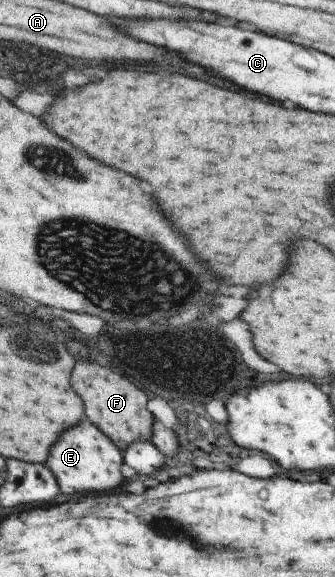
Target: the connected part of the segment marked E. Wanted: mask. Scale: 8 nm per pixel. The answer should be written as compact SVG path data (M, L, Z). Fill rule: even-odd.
M84 419L80 424L66 428L66 432L60 432L58 440L54 440L54 444L50 446L45 460L45 465L54 475L60 492L66 496L100 494L120 488L125 479L120 473L122 463L122 453L117 446L114 446L94 424Z

